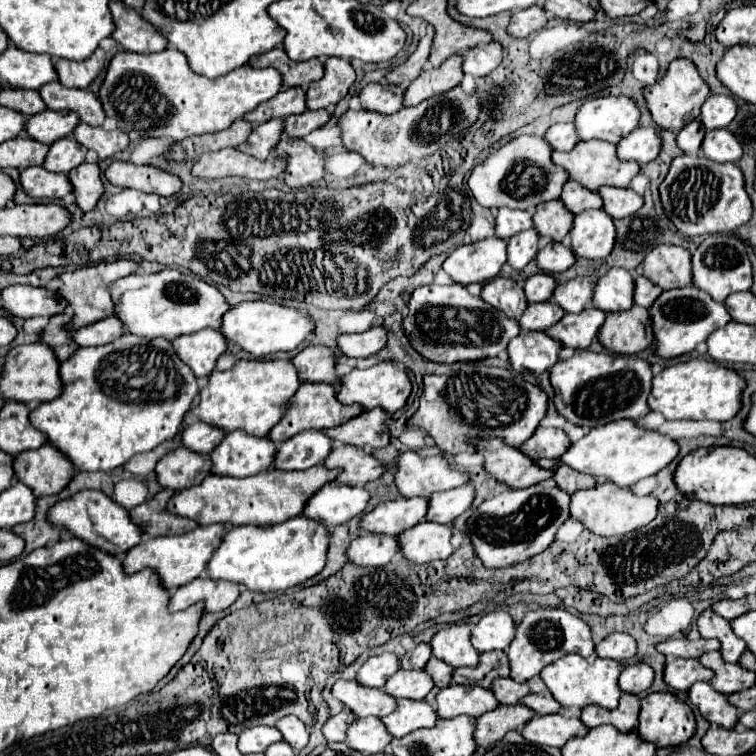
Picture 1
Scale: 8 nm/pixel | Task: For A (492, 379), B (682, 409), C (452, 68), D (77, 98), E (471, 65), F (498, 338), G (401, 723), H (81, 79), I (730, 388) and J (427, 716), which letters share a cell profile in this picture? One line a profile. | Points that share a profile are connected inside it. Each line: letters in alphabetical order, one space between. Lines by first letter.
A
B I
C
D
E
F
G J
H

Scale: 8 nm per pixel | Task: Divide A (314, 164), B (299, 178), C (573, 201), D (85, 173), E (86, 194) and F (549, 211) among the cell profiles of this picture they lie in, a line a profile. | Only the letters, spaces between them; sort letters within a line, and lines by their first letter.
A B
C
D E
F

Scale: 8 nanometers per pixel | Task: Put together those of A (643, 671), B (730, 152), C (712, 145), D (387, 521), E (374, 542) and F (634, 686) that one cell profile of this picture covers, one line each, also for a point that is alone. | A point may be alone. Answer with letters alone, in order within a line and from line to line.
A F
B C
D
E

